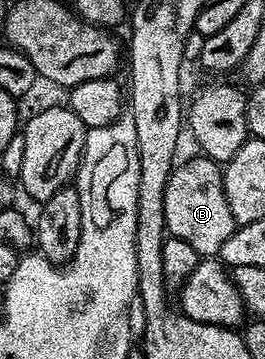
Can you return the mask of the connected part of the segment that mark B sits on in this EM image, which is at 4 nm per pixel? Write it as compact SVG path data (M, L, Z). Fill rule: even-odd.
M197 156L188 158L183 165L175 164L170 172L164 191L164 219L169 236L184 239L184 243L196 247L199 258L214 259L221 254L236 226L222 182L223 166L211 157Z

